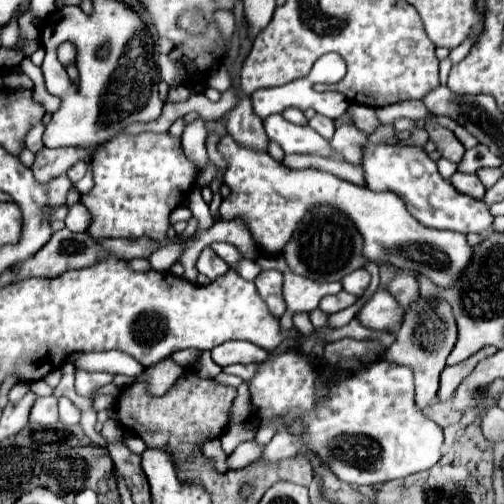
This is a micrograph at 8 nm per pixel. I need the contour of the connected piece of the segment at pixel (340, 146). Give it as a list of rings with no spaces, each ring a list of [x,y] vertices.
[[[355,125],[339,127],[331,139],[333,151],[353,165],[361,165],[365,143],[367,143],[367,135],[359,131]]]

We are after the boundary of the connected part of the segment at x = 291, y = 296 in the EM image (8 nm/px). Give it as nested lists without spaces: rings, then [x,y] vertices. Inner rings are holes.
[[[287,271],[285,273],[285,285],[283,285],[283,299],[287,305],[287,311],[283,317],[291,319],[293,325],[293,315],[295,313],[309,313],[313,311],[319,301],[325,295],[333,295],[341,291],[341,283],[321,283],[321,281],[311,281],[307,277],[297,277],[295,273]]]

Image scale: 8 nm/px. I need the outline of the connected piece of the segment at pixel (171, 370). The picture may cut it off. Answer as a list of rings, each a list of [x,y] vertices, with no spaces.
[[[165,359],[165,361],[159,361],[157,365],[151,365],[149,369],[145,369],[147,373],[147,383],[149,383],[149,389],[153,395],[163,395],[171,385],[173,381],[183,373],[183,367],[177,365],[173,359]]]

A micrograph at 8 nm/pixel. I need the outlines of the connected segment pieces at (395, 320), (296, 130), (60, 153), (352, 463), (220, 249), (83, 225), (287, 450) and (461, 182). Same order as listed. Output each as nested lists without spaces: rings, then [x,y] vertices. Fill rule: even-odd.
[[[377,289],[359,309],[357,317],[361,325],[375,329],[375,331],[391,331],[395,333],[399,329],[401,317],[405,309],[397,305],[397,301],[389,295],[389,291]]]
[[[279,113],[269,115],[263,119],[267,137],[281,145],[281,149],[289,153],[317,153],[327,157],[331,153],[329,141],[325,141],[319,133],[315,133],[311,127],[297,127],[289,121],[285,121]]]
[[[43,147],[41,151],[35,153],[33,161],[33,175],[39,183],[49,183],[51,179],[59,177],[65,173],[75,161],[91,161],[91,151],[89,149],[75,149],[75,147],[63,147],[63,149],[49,149]]]
[[[287,349],[279,355],[271,353],[271,357],[261,363],[261,369],[249,381],[249,391],[253,401],[251,423],[261,427],[275,415],[281,415],[279,427],[283,427],[289,421],[303,417],[305,431],[301,437],[307,439],[307,447],[303,447],[303,451],[309,449],[319,455],[319,459],[325,461],[339,479],[351,485],[377,485],[401,479],[431,469],[443,455],[443,429],[425,417],[413,401],[413,371],[399,365],[389,365],[383,359],[365,365],[357,377],[345,377],[345,381],[335,379],[325,387],[321,385],[321,377],[317,377],[317,369],[311,365],[309,357],[295,349]]]
[[[213,243],[211,249],[217,255],[221,255],[231,267],[237,267],[237,263],[243,259],[243,255],[237,251],[237,247],[235,245],[229,245],[229,243]]]
[[[76,203],[69,209],[65,219],[65,226],[70,231],[82,232],[91,224],[91,215],[82,203]]]
[[[277,433],[265,447],[263,455],[267,461],[279,461],[279,457],[293,457],[299,453],[299,437],[289,433]]]
[[[455,173],[449,181],[453,183],[453,187],[455,187],[457,191],[461,191],[461,193],[465,193],[465,195],[471,195],[471,197],[475,197],[475,199],[483,199],[483,195],[485,195],[483,183],[481,183],[479,177],[473,175],[473,173]]]

